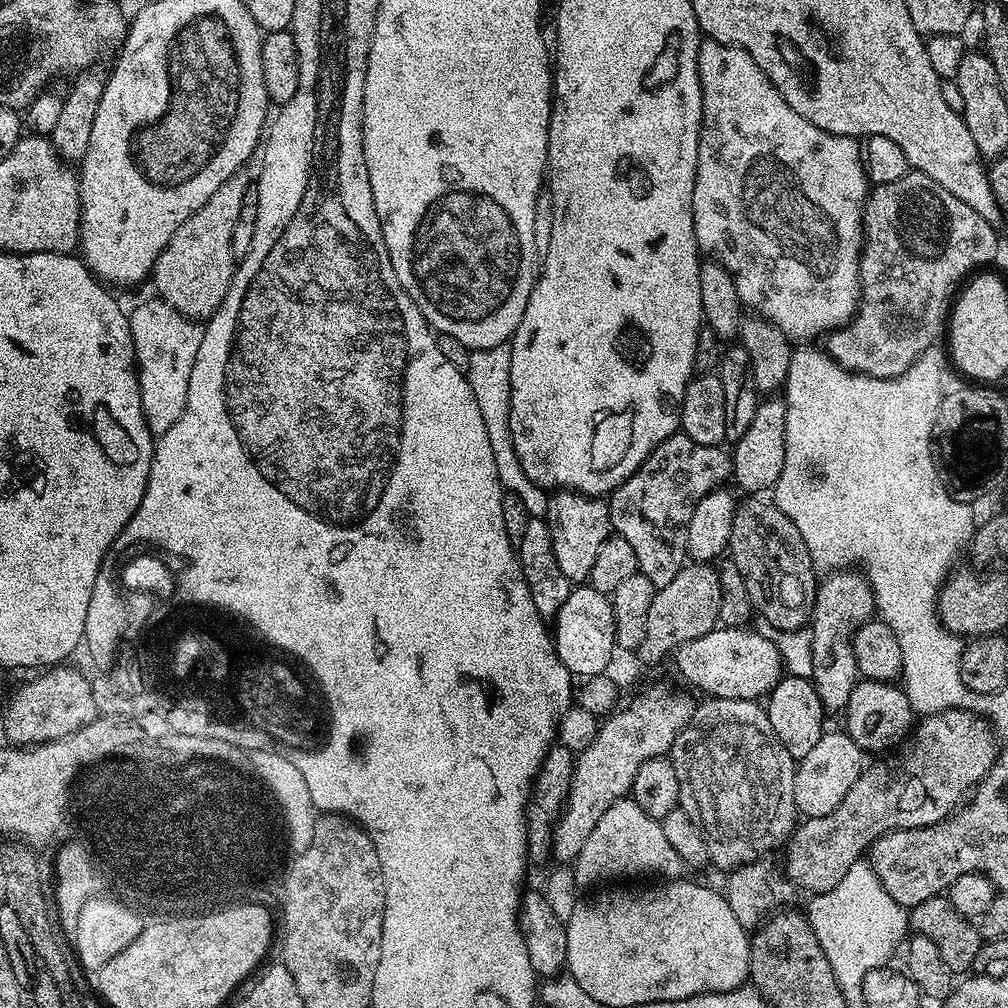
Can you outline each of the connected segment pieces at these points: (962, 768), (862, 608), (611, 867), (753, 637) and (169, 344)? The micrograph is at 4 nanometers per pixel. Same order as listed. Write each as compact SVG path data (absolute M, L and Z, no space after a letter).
M951 708L934 716L923 717L910 735L887 754L865 767L863 774L850 786L846 798L830 814L810 816L797 823L786 841L788 853L782 860L782 871L801 893L819 894L834 890L846 870L854 866L872 847L879 836L897 832L900 828L925 828L947 820L965 803L966 797L979 784L982 777L994 766L998 755L998 737L989 721L964 708Z
M832 570L816 586L816 601L810 617L810 635L814 670L810 677L818 690L818 698L829 713L843 713L850 702L850 694L858 682L852 639L867 621L873 619L876 599L868 585L867 575L860 570Z
M625 798L614 802L614 806L598 818L598 826L590 830L590 838L582 842L582 850L574 861L574 871L577 885L604 886L607 880L620 880L623 876L648 876L651 872L657 872L660 878L680 878L685 875L686 865L682 858L678 858L678 850L670 846L660 821L650 818L638 802Z
M718 626L702 638L694 638L676 649L674 661L689 689L705 692L708 698L754 700L767 697L772 687L785 675L784 663L770 638L762 638L751 627Z
M151 298L137 306L128 316L128 329L134 342L136 370L140 374L142 410L153 437L160 437L178 422L186 406L186 394L190 390L190 370L194 370L194 358L198 358L198 346L202 346L203 327L188 319L178 309L159 298Z

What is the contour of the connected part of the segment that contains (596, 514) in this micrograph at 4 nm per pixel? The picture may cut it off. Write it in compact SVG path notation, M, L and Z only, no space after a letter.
M556 490L548 497L548 529L550 538L554 542L554 558L558 558L558 566L562 574L573 586L580 586L588 580L590 570L594 570L594 562L598 558L598 550L602 542L610 534L612 519L608 513L607 503L598 496L584 496L580 492L569 492L567 490Z

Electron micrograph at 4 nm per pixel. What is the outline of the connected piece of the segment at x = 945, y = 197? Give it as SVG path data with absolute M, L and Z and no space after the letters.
M910 170L902 178L898 178L898 182L875 185L869 191L868 200L864 203L864 247L860 250L860 305L856 307L856 312L852 315L850 323L843 324L833 332L827 333L826 341L828 340L829 352L827 355L844 368L849 368L851 372L863 372L865 376L874 378L894 378L906 370L910 370L912 363L920 359L920 355L926 349L933 347L937 343L936 339L943 332L945 335L954 297L961 285L965 283L966 277L983 269L980 268L983 264L988 264L995 258L996 231L993 224L986 222L986 218L982 218L982 214L970 210L970 206L966 206L966 202L961 202L959 198L954 198L954 194L950 194L950 190L942 190L942 186L938 186L938 182L934 182L934 178L930 178L925 172Z

